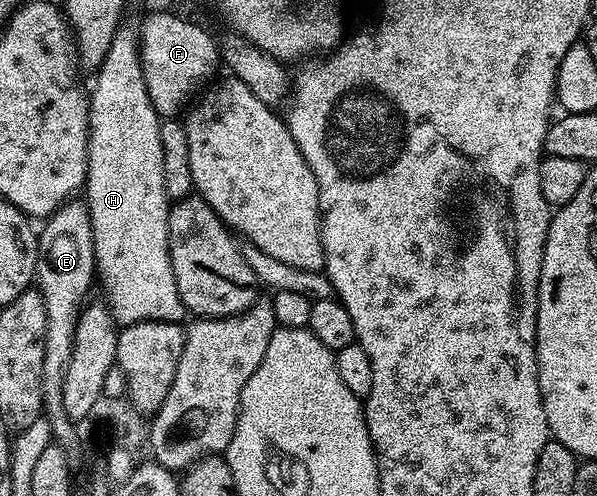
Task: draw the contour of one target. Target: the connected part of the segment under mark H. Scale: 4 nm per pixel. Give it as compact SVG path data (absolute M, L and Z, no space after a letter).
M122 25L117 28L115 37L111 41L111 49L107 49L107 57L101 62L101 66L97 68L95 72L95 78L97 80L93 83L93 91L88 92L89 96L89 144L87 145L87 173L85 174L85 185L83 188L83 202L86 207L89 208L89 220L91 221L91 229L93 230L93 262L95 264L96 274L99 276L99 283L101 279L101 287L105 290L105 296L103 296L104 302L107 304L110 313L113 314L113 322L118 325L128 325L130 323L142 323L143 321L167 321L168 323L181 323L186 318L187 312L183 301L179 297L179 289L175 285L175 273L173 272L173 266L171 265L171 257L169 256L169 209L171 206L171 200L167 189L165 188L165 182L163 181L163 145L159 141L159 129L161 128L162 120L159 118L155 108L152 107L151 97L148 96L147 87L144 84L143 71L141 69L141 44L139 42L139 31L136 26L128 27L128 25Z

